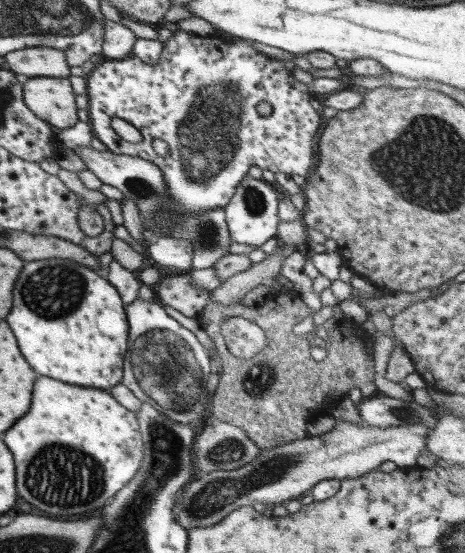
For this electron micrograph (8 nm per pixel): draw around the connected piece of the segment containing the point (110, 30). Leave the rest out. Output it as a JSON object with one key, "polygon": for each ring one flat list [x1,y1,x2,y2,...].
{"polygon":[[107,19,104,22,102,54,109,59,121,60,132,54,137,39,135,33,125,25]]}

